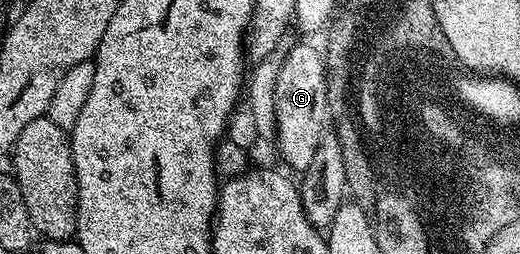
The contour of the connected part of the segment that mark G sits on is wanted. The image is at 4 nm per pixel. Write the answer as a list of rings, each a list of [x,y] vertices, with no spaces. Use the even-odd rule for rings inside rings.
[[[296,42],[296,45],[283,53],[281,69],[278,70],[276,99],[276,143],[278,156],[285,160],[291,171],[302,174],[314,162],[314,153],[318,151],[316,139],[319,135],[320,120],[323,120],[324,81],[322,62],[312,47]]]

